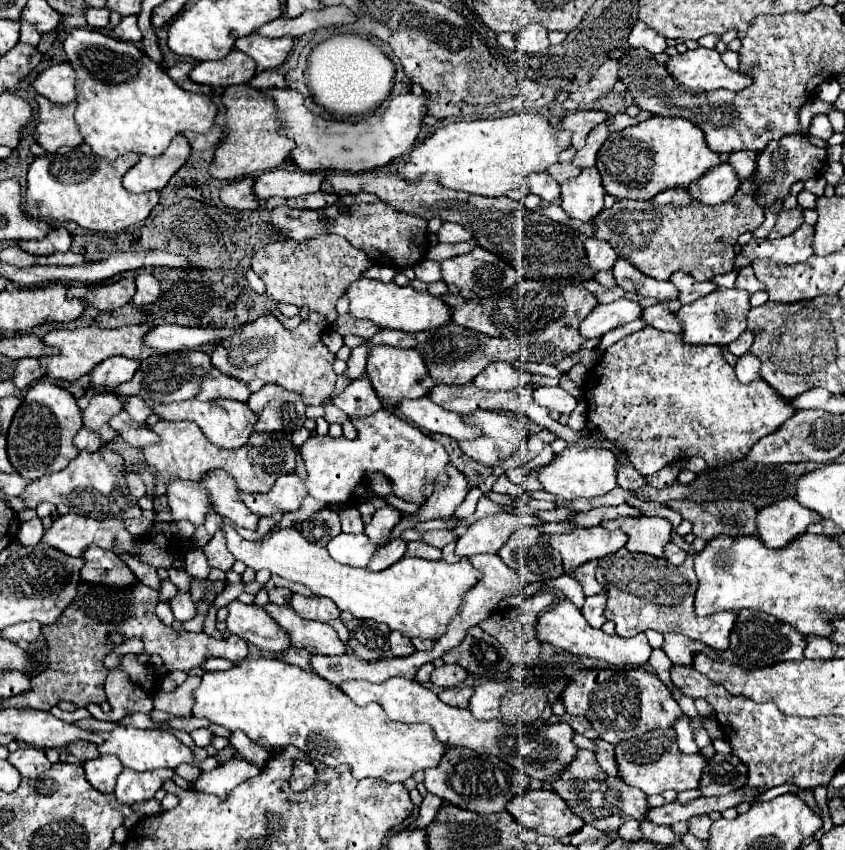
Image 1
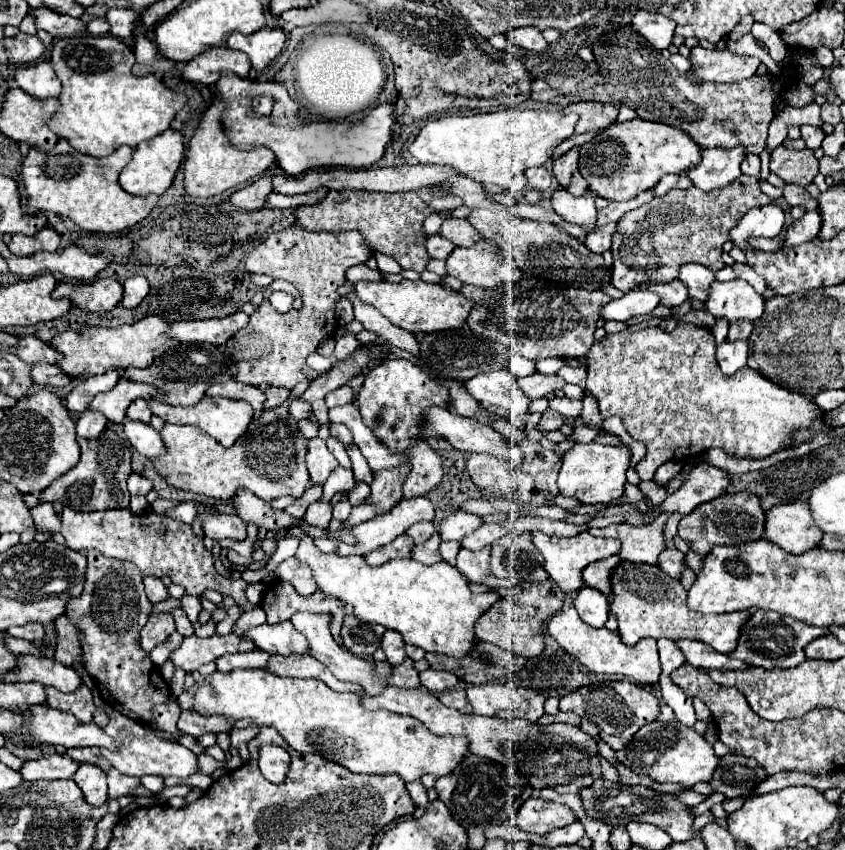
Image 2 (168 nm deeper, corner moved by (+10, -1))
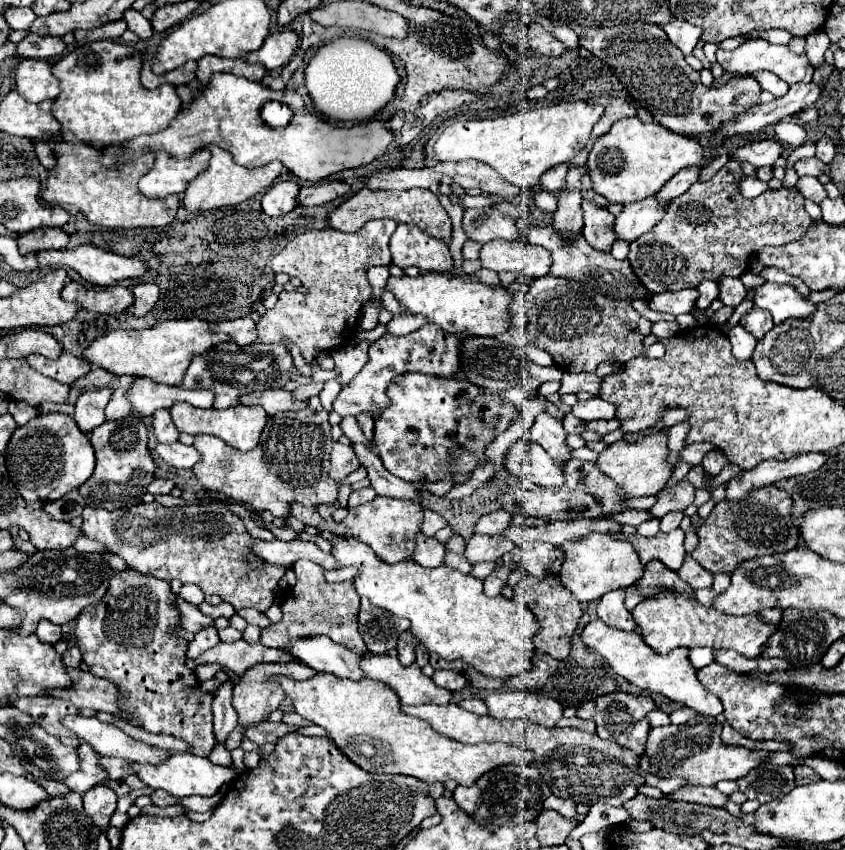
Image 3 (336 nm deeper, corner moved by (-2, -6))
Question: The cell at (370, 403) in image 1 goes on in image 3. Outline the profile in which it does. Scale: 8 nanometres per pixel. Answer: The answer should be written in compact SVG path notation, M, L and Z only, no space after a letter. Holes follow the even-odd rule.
M424 325L406 337L392 337L386 333L376 343L370 345L368 363L346 387L342 387L340 395L334 401L334 411L340 417L348 417L348 415L356 417L362 411L370 411L376 417L384 407L388 407L386 387L392 381L392 377L396 377L398 373L412 373L412 371L438 375L438 377L452 377L460 369L458 351L460 351L460 337L444 335L444 331L432 325Z

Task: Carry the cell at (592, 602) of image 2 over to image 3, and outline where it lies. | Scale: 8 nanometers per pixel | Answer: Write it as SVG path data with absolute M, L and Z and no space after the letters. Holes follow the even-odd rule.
M620 589L606 593L598 601L596 613L610 627L616 627L616 629L622 629L622 631L632 631L636 627L630 611L624 609L624 591L620 591Z

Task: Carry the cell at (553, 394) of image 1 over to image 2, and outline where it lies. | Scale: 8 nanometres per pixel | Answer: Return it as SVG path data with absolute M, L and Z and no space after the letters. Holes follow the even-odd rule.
M552 398L550 408L556 410L562 416L576 418L582 414L582 400L570 400L570 398Z

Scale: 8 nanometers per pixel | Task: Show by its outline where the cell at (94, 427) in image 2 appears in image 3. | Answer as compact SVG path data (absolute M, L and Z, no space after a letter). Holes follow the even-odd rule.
M120 377L120 385L114 389L114 395L106 407L106 421L120 421L124 417L130 415L130 407L128 401L124 399L124 391L128 391L128 383L132 383L132 379L136 377Z

